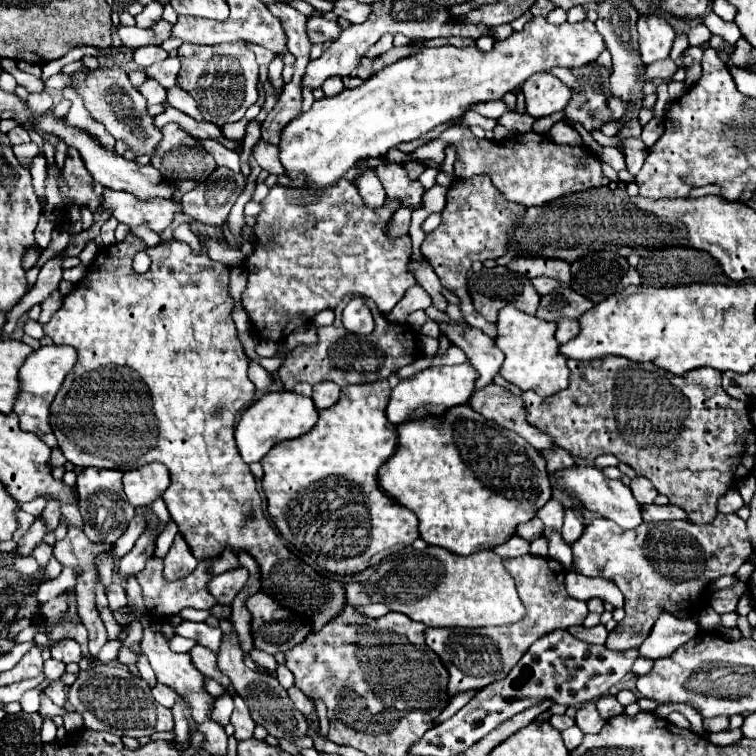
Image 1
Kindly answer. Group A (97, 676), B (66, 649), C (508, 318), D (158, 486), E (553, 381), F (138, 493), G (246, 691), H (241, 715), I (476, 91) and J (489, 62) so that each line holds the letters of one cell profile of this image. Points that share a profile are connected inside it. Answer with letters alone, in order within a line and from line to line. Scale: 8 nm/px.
A
B
C E
D F
G
H
I J

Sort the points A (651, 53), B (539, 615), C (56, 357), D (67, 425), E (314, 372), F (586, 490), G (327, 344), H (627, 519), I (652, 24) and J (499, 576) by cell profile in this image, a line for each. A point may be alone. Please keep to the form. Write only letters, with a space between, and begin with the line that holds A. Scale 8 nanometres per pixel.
A I
B
C
D
E G
F H
J

